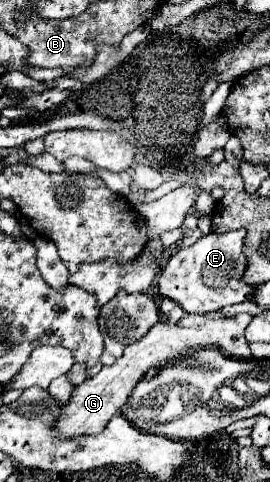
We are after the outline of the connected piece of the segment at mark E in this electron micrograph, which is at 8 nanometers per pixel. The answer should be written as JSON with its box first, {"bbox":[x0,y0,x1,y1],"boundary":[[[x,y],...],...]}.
{"bbox":[159,230,253,314],"boundary":[[[245,230],[225,232],[225,234],[207,234],[199,238],[193,246],[177,250],[165,268],[159,274],[159,294],[177,302],[185,312],[191,314],[207,314],[223,310],[225,306],[251,300],[253,286],[241,282],[245,272],[245,256],[243,256],[243,240]]]}

